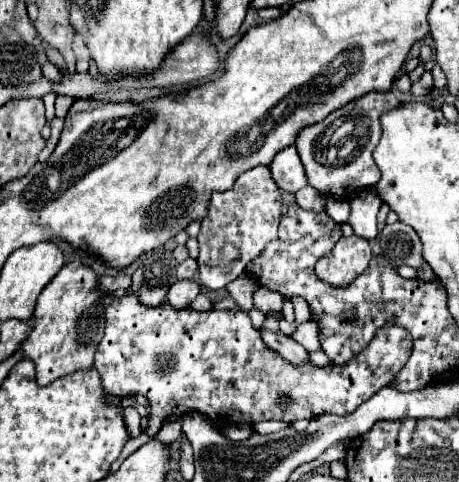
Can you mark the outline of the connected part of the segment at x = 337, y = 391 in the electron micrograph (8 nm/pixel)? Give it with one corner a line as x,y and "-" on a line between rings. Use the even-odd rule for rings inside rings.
126,294
126,296
122,296
122,298
118,298
118,296
106,296
104,298
104,302
106,302
106,330
104,330
104,340
100,342
100,346
98,346
98,362
94,364
94,368
100,372
100,376
102,376
102,386
104,386
104,390
108,392
108,394
112,394
112,396
120,396
120,398
124,398
124,396
136,396
136,394
142,394
142,396
146,396
146,400
148,400
148,404
150,404
150,422
148,422
148,426
144,428
144,434
148,434
148,436
156,436
158,432
160,432
160,428
162,428
162,424
170,418
170,416
184,416
184,414
188,414
188,412
200,412
202,416
206,416
216,428
220,428
222,426
222,422
224,422
224,426
240,426
240,424
256,424
256,422
262,422
262,420
282,420
282,422
286,422
286,424
292,424
292,422
296,422
296,420
302,420
302,418
316,418
316,416
320,416
320,414
350,414
352,410
356,410
356,406
360,406
360,402
366,402
368,398
372,398
372,394
376,394
376,390
380,390
380,388
384,388
384,386
388,386
392,380
394,380
394,376
398,374
398,370
406,364
406,360
408,360
408,356
410,356
410,352
412,352
412,336
408,334
408,330
404,330
402,326
396,326
396,324
388,324
388,326
382,326
380,330
376,330
376,334
374,334
374,340
372,340
372,344
370,346
366,346
360,354
356,354
354,358
350,358
344,366
336,366
336,364
330,364
330,366
326,366
326,368
318,368
318,366
314,366
312,362
308,362
308,364
304,364
304,366
292,366
288,360
284,360
284,358
280,358
280,354
276,354
276,352
272,352
272,350
268,350
268,346
264,346
264,342
262,342
262,338
260,338
260,332
252,326
252,322
250,322
250,316
248,316
248,312
244,312
244,310
240,310
238,306
234,306
232,310
210,310
210,312
196,312
196,310
172,310
172,306
168,306
168,302
162,302
160,306
154,306
154,308
148,308
148,306
144,306
144,304
140,304
138,302
138,298
136,298
136,294
-
280,396
288,396
290,398
290,406
286,406
286,408
280,408
280,404
278,404
278,398

